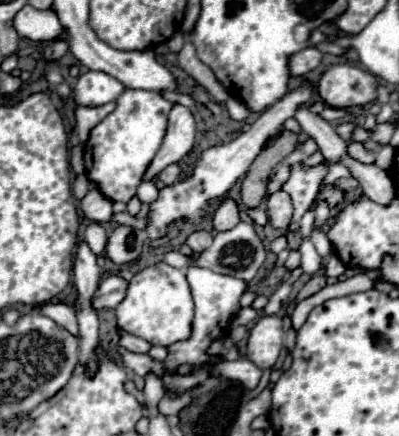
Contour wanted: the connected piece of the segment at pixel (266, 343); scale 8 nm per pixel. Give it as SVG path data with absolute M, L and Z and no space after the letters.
M262 316L248 336L248 360L258 368L272 368L280 356L284 342L282 318L280 316Z

